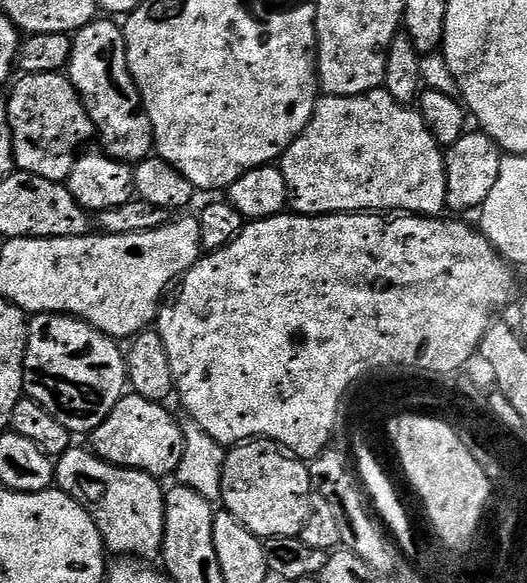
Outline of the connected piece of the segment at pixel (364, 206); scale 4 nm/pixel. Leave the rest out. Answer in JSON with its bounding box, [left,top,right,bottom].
[279,90,447,218]

